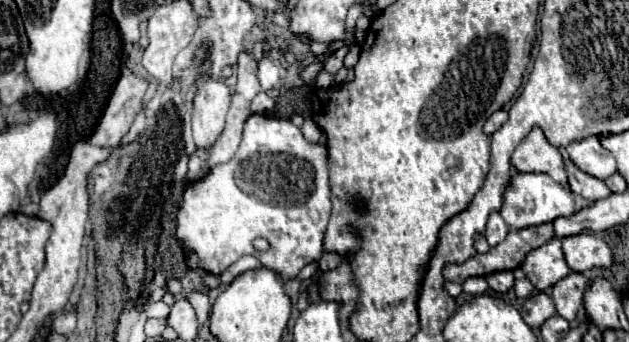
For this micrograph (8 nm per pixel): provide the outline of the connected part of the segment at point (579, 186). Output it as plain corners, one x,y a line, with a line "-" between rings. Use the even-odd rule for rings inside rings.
558,147
558,151
562,153
564,157
564,165
566,165
566,175
568,175
568,185
570,189
576,193
576,195
582,195
586,197
588,201
598,201
602,197
608,197
612,191
604,185
604,181
580,171
570,159
568,159
568,153
564,147

